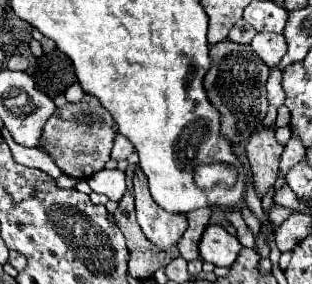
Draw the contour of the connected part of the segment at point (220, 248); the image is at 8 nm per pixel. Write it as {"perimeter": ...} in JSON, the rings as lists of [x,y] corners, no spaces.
{"perimeter":[[[209,224],[199,242],[199,254],[205,262],[231,268],[241,250],[239,240],[219,224]]]}

